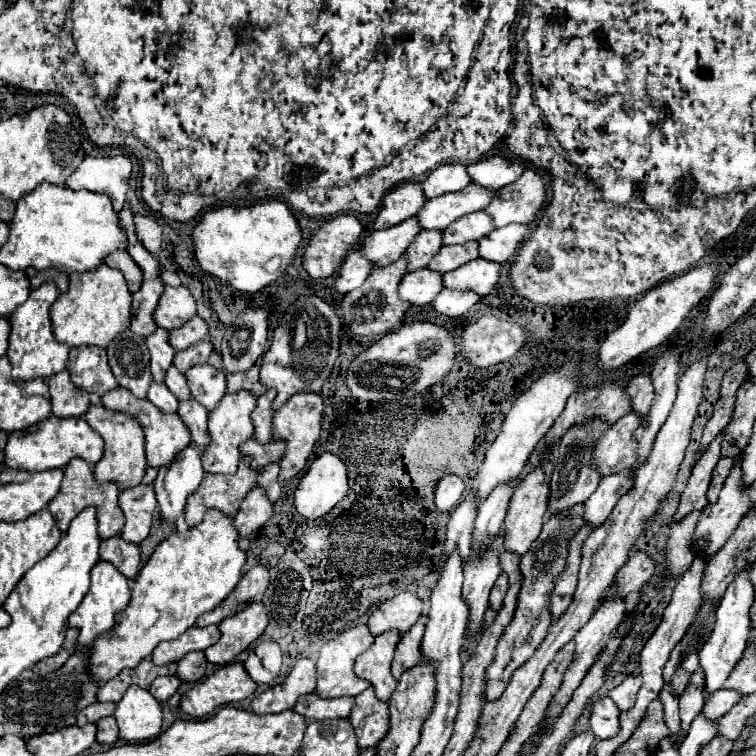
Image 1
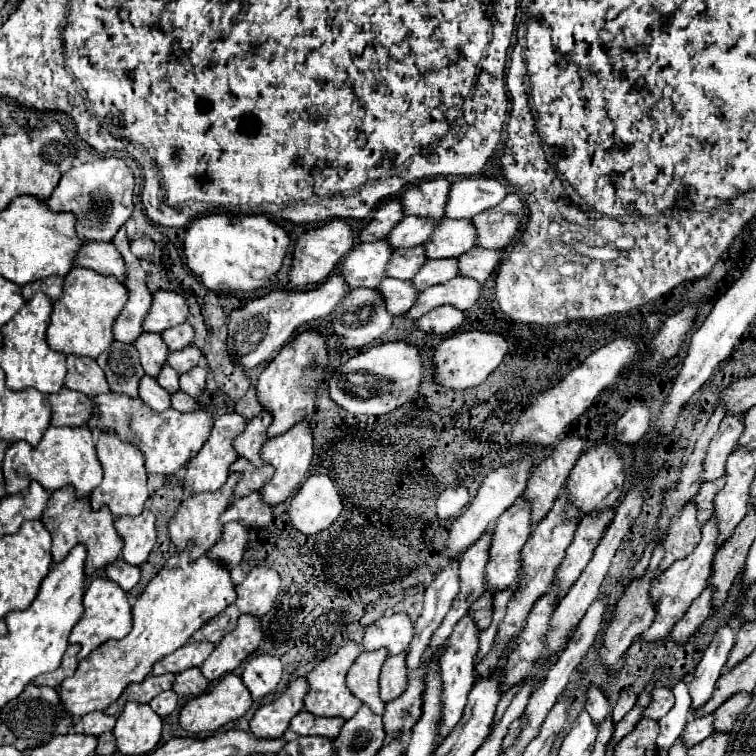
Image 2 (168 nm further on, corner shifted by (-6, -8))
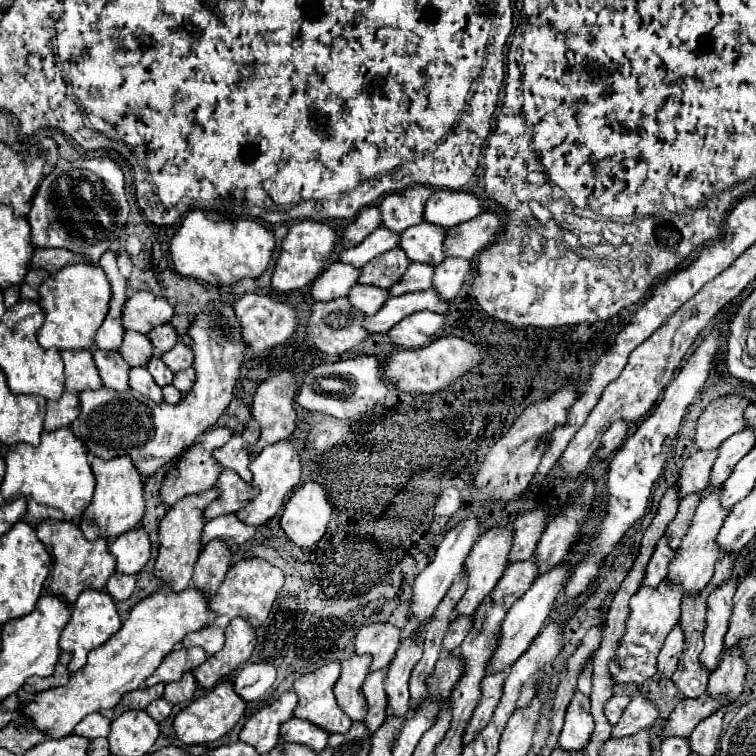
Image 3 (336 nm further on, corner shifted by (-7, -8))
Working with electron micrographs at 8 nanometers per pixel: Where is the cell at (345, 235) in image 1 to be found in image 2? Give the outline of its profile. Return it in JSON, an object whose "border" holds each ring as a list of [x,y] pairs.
{"border":[[[344,220],[326,222],[324,226],[302,234],[296,240],[294,262],[292,262],[292,270],[290,270],[290,282],[294,286],[308,286],[308,284],[318,284],[318,282],[326,280],[334,272],[338,262],[352,250],[352,246],[354,246],[354,232],[352,232],[350,224]]]}

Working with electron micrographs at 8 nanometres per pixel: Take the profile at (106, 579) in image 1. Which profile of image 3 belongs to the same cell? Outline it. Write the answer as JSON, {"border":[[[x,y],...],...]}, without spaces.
{"border":[[[85,590],[73,604],[71,610],[71,620],[63,628],[63,636],[59,638],[59,648],[63,652],[71,652],[71,662],[69,662],[69,672],[77,672],[85,666],[89,650],[105,644],[117,630],[121,628],[121,618],[117,614],[115,600],[107,592],[97,592],[97,590]]]}

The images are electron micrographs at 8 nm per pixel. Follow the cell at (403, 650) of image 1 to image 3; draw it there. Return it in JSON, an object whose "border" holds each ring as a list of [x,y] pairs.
{"border":[[[377,670],[377,672],[371,672],[367,676],[367,680],[363,682],[363,694],[367,700],[367,716],[365,716],[363,724],[367,724],[367,732],[371,732],[371,734],[385,720],[385,708],[387,708],[387,694],[383,690],[385,676],[387,674],[383,670]]]}

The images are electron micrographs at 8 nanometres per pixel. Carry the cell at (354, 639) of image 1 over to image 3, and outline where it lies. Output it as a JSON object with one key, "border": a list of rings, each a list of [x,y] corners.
{"border":[[[331,662],[321,666],[319,670],[301,676],[293,690],[299,696],[293,716],[307,720],[329,734],[345,734],[351,728],[351,720],[337,706],[333,686],[339,678],[341,666],[339,662]]]}

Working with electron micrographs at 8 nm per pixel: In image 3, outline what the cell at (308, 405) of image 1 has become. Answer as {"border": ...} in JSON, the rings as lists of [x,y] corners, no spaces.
{"border":[[[283,440],[279,444],[263,448],[263,452],[257,454],[251,462],[251,474],[253,474],[251,486],[255,486],[259,490],[259,494],[245,508],[237,510],[235,514],[241,522],[245,522],[249,526],[263,526],[279,512],[279,508],[285,504],[285,500],[289,498],[289,494],[293,492],[293,488],[299,482],[301,462],[299,462],[299,454],[295,452],[295,446],[289,440]]]}

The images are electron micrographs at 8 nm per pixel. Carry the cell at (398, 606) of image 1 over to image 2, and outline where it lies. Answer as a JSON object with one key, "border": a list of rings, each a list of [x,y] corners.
{"border":[[[406,612],[392,614],[388,618],[378,618],[374,624],[366,628],[362,646],[364,650],[388,648],[390,656],[404,652],[410,646],[414,636],[414,626]]]}

